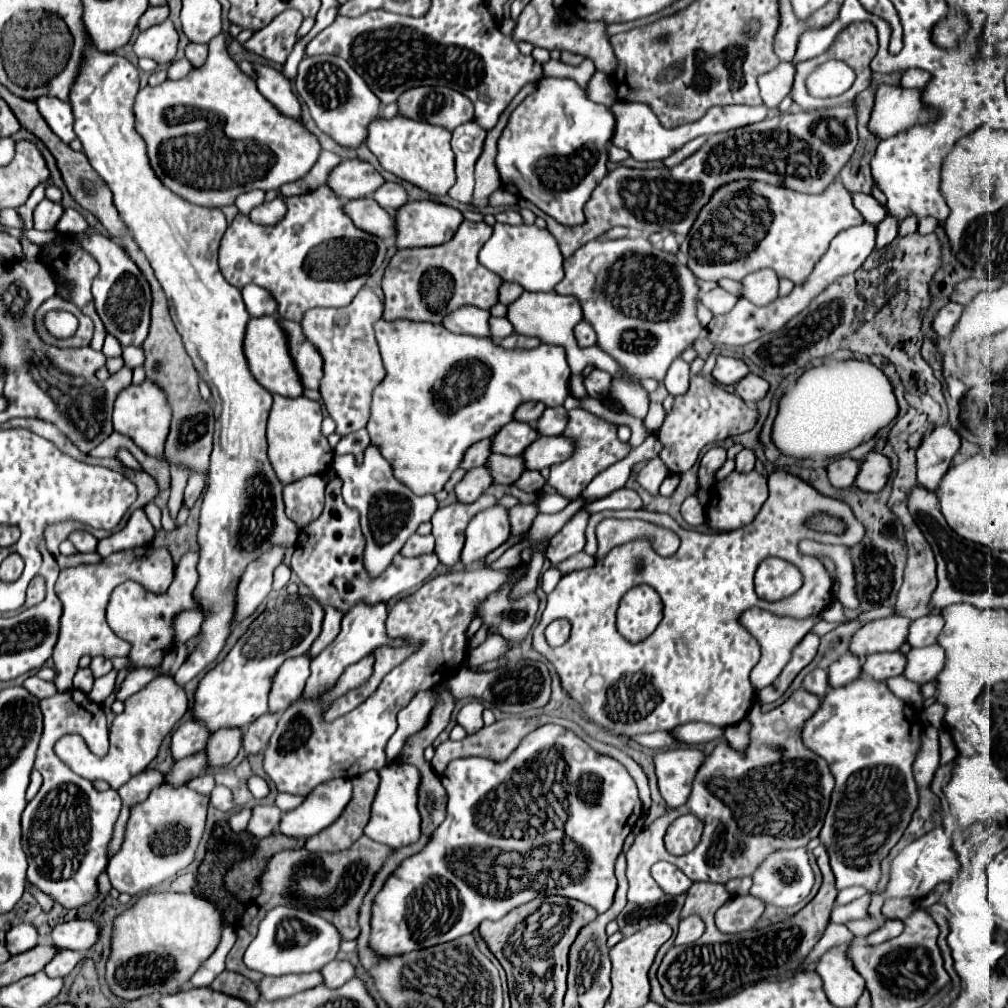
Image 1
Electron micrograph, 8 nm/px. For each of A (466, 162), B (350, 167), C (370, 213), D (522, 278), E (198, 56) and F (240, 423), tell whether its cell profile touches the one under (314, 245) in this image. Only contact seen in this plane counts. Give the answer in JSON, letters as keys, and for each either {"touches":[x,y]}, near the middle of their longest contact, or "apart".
{"A":"apart","B":{"touches":[334,192]},"C":{"touches":[357,225]},"D":"apart","E":"apart","F":{"touches":[220,267]}}

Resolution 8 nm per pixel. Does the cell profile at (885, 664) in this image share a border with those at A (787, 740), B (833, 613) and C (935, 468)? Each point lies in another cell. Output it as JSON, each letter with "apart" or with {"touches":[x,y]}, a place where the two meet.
{"A":"apart","B":"apart","C":"apart"}

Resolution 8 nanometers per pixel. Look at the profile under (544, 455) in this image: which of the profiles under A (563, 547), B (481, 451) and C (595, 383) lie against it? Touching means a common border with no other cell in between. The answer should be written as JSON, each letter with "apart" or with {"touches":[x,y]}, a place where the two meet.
{"A":"apart","B":"apart","C":"apart"}

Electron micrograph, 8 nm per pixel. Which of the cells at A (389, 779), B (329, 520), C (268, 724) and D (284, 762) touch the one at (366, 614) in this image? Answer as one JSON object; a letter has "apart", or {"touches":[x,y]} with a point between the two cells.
{"A":"apart","B":{"touches":[364,603]},"C":"apart","D":{"touches":[390,637]}}

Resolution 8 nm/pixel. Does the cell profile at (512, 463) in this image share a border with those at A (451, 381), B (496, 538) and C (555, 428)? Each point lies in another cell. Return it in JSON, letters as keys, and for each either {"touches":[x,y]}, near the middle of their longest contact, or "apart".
{"A":"apart","B":"apart","C":"apart"}

